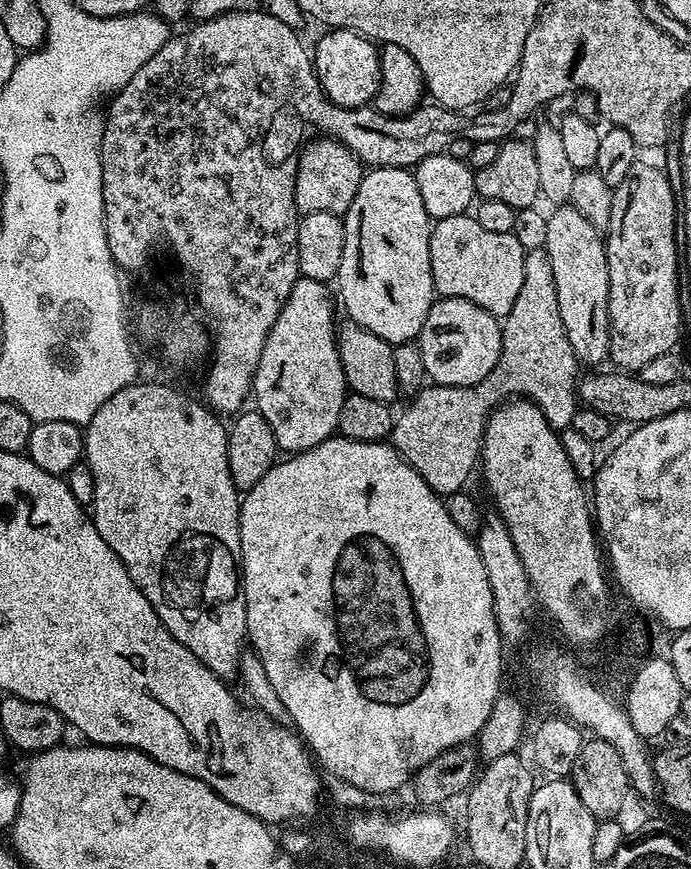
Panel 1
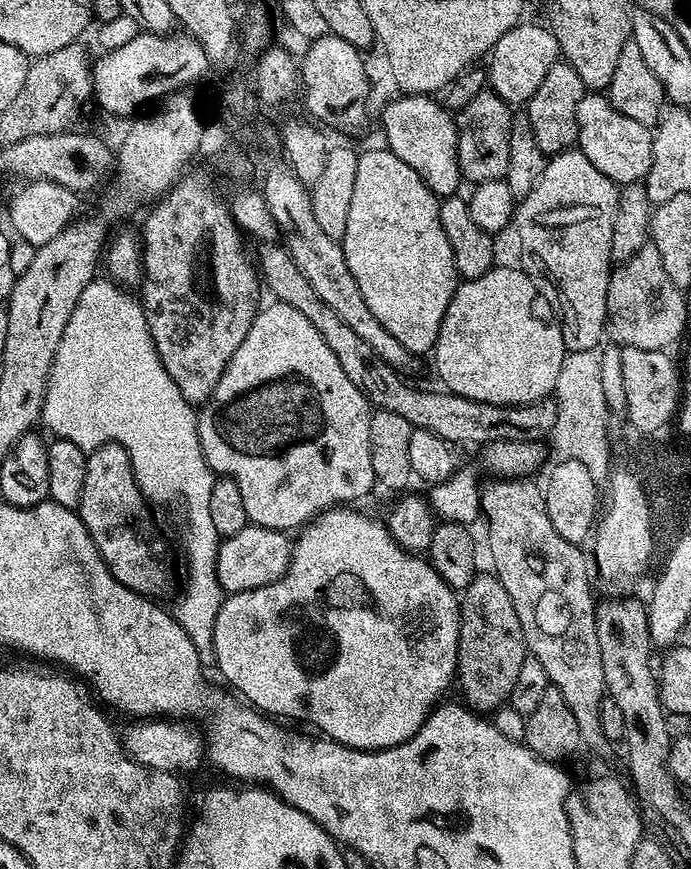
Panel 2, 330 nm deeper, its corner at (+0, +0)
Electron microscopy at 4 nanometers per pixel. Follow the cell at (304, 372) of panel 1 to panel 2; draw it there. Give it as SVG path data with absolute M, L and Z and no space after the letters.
M279 302L271 303L265 303L257 311L246 338L242 338L242 346L238 346L238 350L234 350L234 358L230 358L218 386L212 391L212 397L199 409L196 429L200 435L202 454L213 473L229 476L238 486L249 521L258 527L296 530L314 520L320 513L328 511L329 508L348 506L353 503L351 500L362 499L371 490L372 484L377 483L374 466L370 462L370 418L373 409L370 407L368 399L358 390L358 386L354 386L354 382L350 382L350 378L346 378L342 366L338 366L338 358L334 358L330 346L326 346L326 342L322 342L322 334L318 334L318 330L314 330L314 326L305 316L298 314L298 310L294 310L294 306L286 306Z

